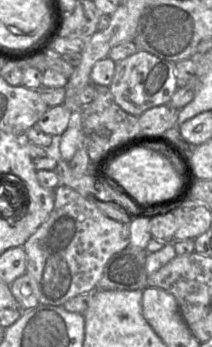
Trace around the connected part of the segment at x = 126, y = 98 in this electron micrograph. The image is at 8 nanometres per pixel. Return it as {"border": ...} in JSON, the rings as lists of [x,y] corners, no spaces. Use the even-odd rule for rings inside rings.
{"border":[[[138,50],[135,54],[115,63],[114,76],[109,89],[115,102],[133,116],[140,116],[156,106],[168,105],[179,87],[175,75],[175,63],[160,59],[149,52]]]}

